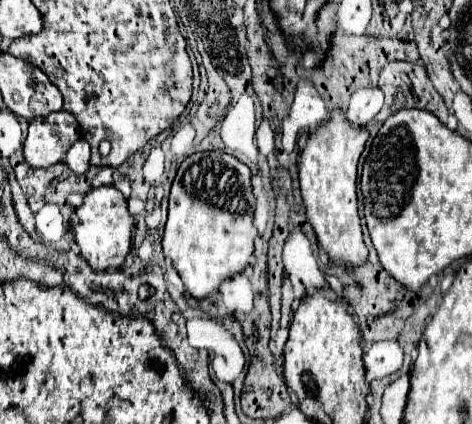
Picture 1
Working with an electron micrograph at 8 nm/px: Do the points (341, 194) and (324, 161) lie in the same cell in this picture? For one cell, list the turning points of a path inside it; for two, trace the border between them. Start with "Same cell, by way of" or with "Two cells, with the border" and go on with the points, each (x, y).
Same cell, by way of (332, 178)

